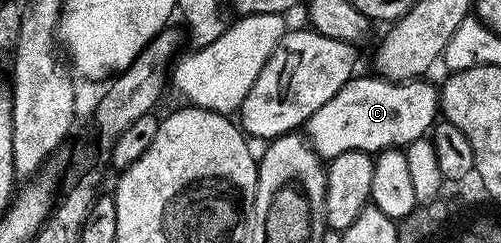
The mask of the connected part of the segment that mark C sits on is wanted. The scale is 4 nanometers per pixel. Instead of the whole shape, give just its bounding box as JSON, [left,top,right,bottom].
[304,76,440,160]

